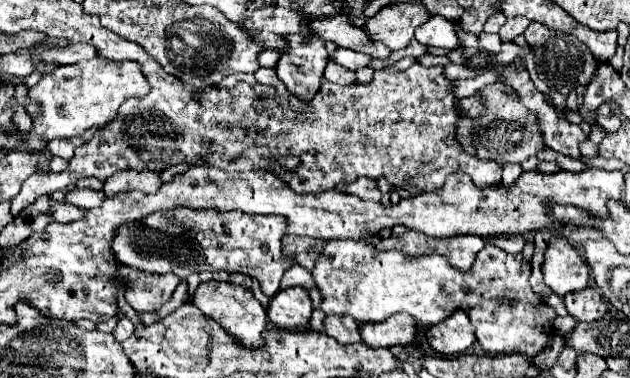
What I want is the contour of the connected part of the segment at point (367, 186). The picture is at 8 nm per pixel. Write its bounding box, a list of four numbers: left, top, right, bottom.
[338,178,380,202]

